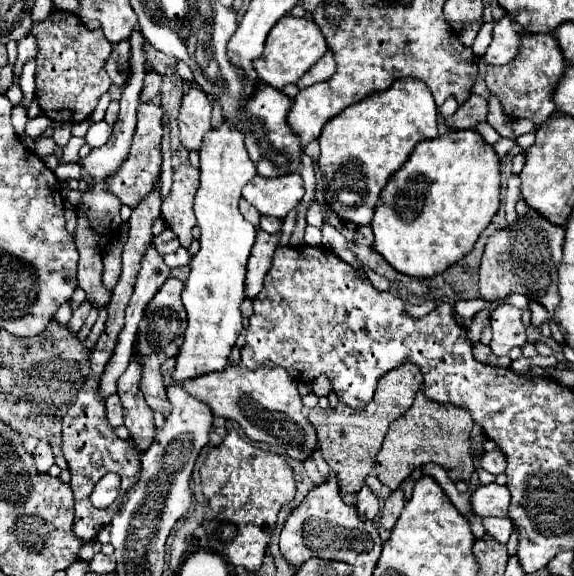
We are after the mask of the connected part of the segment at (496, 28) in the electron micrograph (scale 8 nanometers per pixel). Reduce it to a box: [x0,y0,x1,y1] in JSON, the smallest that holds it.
[481,16,519,64]

